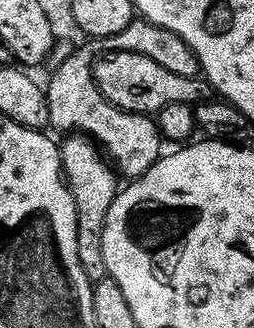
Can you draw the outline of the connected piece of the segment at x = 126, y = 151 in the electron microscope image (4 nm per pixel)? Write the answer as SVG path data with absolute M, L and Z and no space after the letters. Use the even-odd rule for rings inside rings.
M75 48L67 52L70 54L55 67L50 82L45 82L49 128L59 129L62 135L75 133L93 139L123 178L133 179L144 175L144 171L157 163L164 153L164 138L158 132L158 122L144 113L125 113L103 99L94 78L96 53L88 48ZM102 125L106 129L102 129Z

